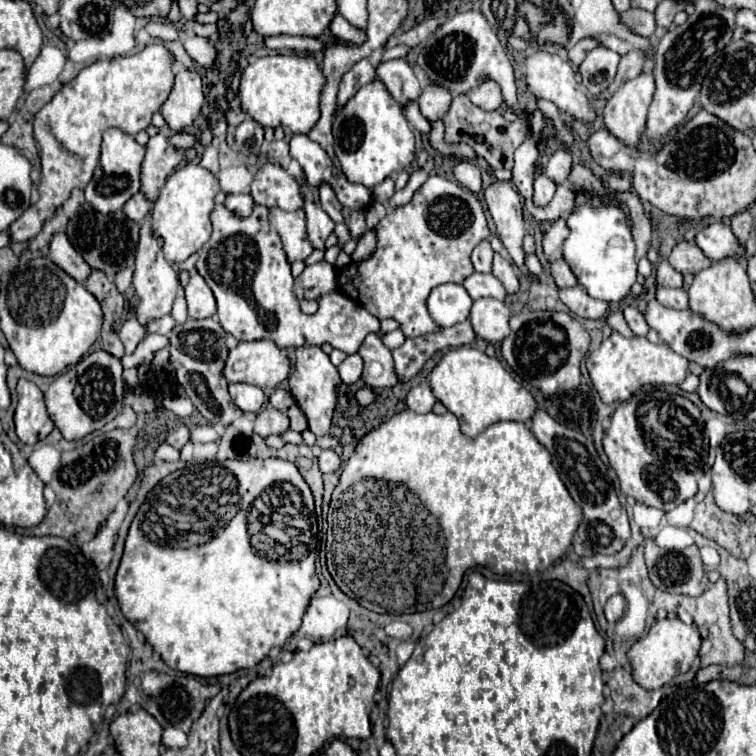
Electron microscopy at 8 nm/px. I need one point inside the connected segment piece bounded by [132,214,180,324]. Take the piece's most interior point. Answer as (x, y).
(155, 282)

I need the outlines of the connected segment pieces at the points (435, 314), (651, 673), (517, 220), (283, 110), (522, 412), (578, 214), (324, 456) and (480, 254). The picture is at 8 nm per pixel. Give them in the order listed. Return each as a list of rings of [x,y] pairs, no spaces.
[[[440,284],[430,292],[426,306],[430,318],[438,326],[448,328],[468,318],[472,308],[472,298],[460,284]]]
[[[666,618],[658,620],[648,636],[638,640],[630,650],[628,650],[628,660],[632,664],[632,676],[634,680],[646,688],[646,690],[656,690],[668,684],[676,674],[688,672],[690,666],[694,664],[696,656],[700,650],[700,634],[698,628],[692,624],[684,624],[680,618]]]
[[[496,180],[484,188],[484,198],[486,198],[488,212],[492,214],[492,220],[496,224],[496,230],[504,248],[508,250],[514,264],[524,272],[524,276],[532,280],[534,276],[524,266],[522,238],[526,236],[526,230],[524,230],[522,202],[520,202],[518,192],[510,186],[510,182]]]
[[[310,54],[264,56],[248,64],[240,80],[242,110],[262,126],[282,128],[288,134],[308,134],[320,118],[320,94],[326,84],[322,68]]]
[[[472,346],[448,350],[430,372],[428,382],[436,400],[440,400],[460,420],[462,432],[472,438],[500,420],[530,422],[536,412],[536,400],[532,394],[506,372],[500,360],[490,358]]]
[[[580,194],[578,198],[580,200],[576,200],[572,212],[566,216],[570,234],[562,244],[564,260],[592,298],[620,302],[636,282],[636,248],[630,232],[630,220],[618,202],[586,194]]]
[[[322,450],[318,460],[320,460],[320,470],[322,472],[334,472],[340,466],[340,458],[336,456],[334,450]]]
[[[488,240],[480,242],[472,252],[474,270],[476,272],[490,272],[492,270],[492,256],[494,256],[494,250],[492,250],[490,242]]]

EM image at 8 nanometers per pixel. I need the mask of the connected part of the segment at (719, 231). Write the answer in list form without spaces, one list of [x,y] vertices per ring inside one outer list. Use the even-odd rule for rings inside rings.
[[[712,222],[698,230],[696,246],[708,256],[710,260],[722,260],[724,256],[740,256],[742,246],[738,244],[736,236],[732,234],[730,226],[724,222]]]

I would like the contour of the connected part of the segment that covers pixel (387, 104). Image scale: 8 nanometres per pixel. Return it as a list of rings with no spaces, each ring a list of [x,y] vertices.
[[[380,80],[362,86],[344,108],[336,112],[334,126],[334,150],[344,176],[354,184],[374,188],[392,172],[408,168],[414,160],[416,138],[400,104],[390,96]]]

